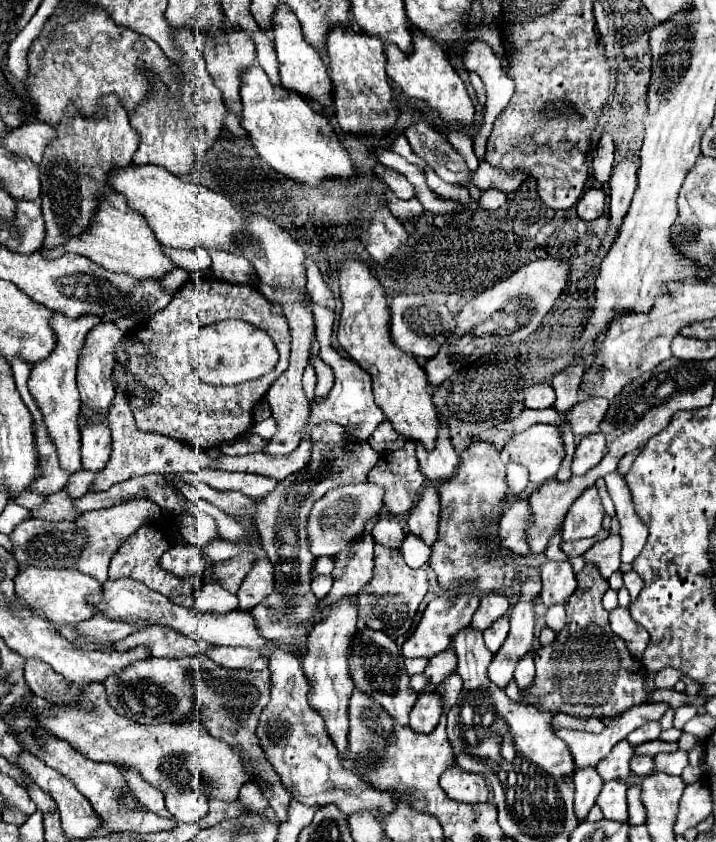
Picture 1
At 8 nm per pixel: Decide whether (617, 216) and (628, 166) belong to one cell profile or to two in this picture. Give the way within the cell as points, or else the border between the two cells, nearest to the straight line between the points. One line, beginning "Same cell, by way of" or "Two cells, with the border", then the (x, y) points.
Same cell, by way of (616, 205)

